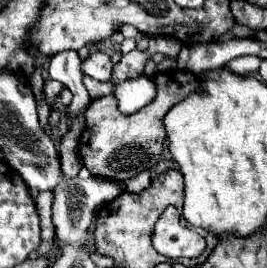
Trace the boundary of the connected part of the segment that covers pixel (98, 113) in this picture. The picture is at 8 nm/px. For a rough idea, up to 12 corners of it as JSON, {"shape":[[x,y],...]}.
{"shape":[[156,73],[156,99],[132,115],[94,99],[80,137],[92,175],[124,181],[160,159],[164,113],[198,87]]}

